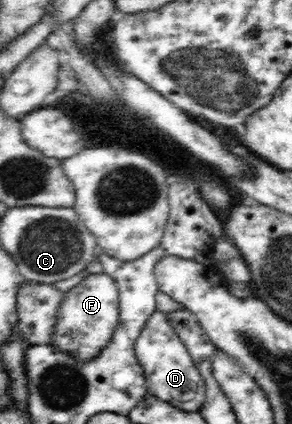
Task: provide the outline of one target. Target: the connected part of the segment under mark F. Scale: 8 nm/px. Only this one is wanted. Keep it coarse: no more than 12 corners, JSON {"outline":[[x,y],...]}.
{"outline":[[89,274],[65,295],[49,345],[98,357],[119,321],[118,286]]}

